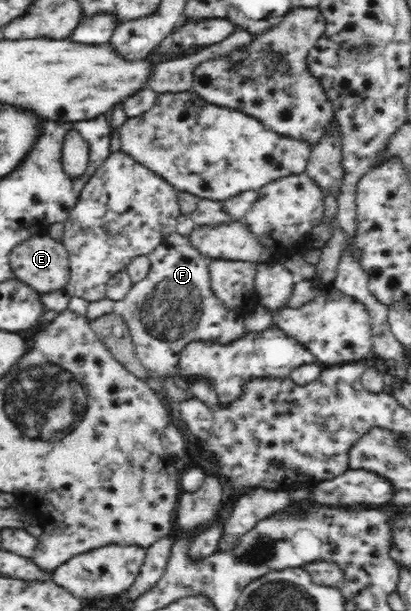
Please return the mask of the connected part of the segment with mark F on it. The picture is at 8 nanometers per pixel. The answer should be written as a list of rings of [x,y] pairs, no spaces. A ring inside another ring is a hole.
[[[178,233],[169,234],[149,254],[150,268],[141,281],[132,284],[129,292],[119,300],[113,301],[112,312],[120,314],[127,321],[137,358],[144,370],[161,374],[161,378],[173,377],[179,353],[184,344],[192,340],[209,340],[228,343],[240,337],[245,331],[243,314],[225,308],[210,287],[209,261],[191,246],[187,237]]]

